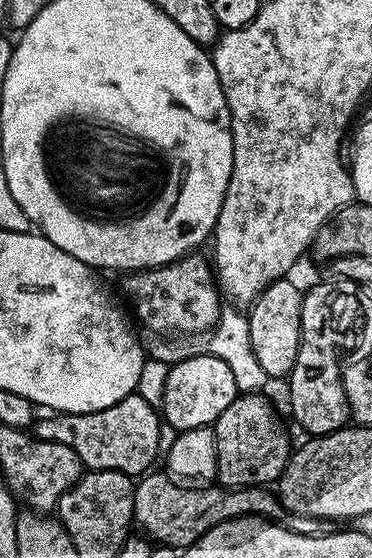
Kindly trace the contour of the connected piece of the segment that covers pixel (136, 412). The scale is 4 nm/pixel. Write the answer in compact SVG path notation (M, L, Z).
M137 393L118 401L118 405L110 405L110 409L81 415L56 413L48 418L52 419L40 419L35 424L36 438L74 449L81 464L94 471L120 471L123 475L143 476L151 468L148 466L155 461L156 450L160 447L161 416L157 408L150 406Z

